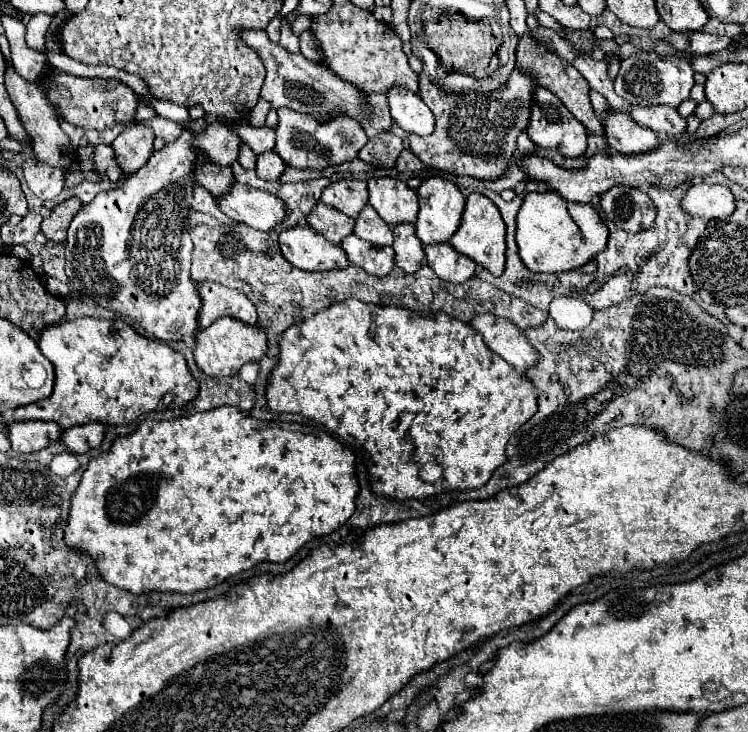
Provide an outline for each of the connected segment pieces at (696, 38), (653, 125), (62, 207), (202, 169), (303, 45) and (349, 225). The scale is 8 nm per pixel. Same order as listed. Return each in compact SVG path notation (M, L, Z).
M692 32L690 34L690 52L694 52L696 56L706 56L706 54L714 54L720 52L724 48L730 46L730 38L728 36L714 36L714 34L706 34L706 32Z
M632 106L628 112L640 126L646 126L654 132L678 136L686 132L686 118L678 114L676 108L670 106L650 106L650 108L640 108Z
M76 196L60 202L56 208L52 208L52 212L44 218L42 222L42 232L56 242L64 242L66 240L66 230L72 222L72 218L76 216L76 212L80 210L80 200Z
M196 156L194 162L194 180L204 186L212 196L220 196L224 192L230 190L230 184L234 182L232 170L230 166L220 168L218 164L210 164L210 160L206 160L206 156Z
M304 30L300 36L300 54L312 62L318 62L318 64L324 64L322 62L322 52L318 52L318 44L314 44L314 32L310 30Z
M322 200L316 204L314 210L310 210L306 220L314 230L318 230L332 244L340 244L342 238L350 236L354 230L352 218L348 218L346 214L338 212L336 208L324 204Z

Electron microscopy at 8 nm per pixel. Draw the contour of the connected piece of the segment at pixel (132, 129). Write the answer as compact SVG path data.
M142 122L128 124L112 142L118 164L126 174L134 174L138 168L142 168L150 160L154 152L152 144L154 144L154 132Z

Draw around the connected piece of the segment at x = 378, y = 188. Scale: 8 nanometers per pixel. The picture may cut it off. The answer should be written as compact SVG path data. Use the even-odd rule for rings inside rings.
M370 178L368 204L390 226L414 222L418 214L416 192L400 178Z

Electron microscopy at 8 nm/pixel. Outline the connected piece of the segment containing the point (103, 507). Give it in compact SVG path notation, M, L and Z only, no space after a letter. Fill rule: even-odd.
M220 406L208 412L198 412L192 416L182 416L182 418L166 420L166 422L144 420L132 434L114 440L108 454L102 454L90 460L78 490L72 496L64 540L68 546L76 546L88 552L96 560L98 572L102 574L106 582L118 588L124 588L132 594L144 594L152 590L192 594L198 590L212 588L230 576L250 570L252 566L260 562L286 562L298 552L298 548L302 548L312 538L332 534L354 514L356 510L354 500L358 492L360 492L360 484L356 478L356 454L350 448L342 446L326 430L316 428L316 426L304 426L304 424L280 424L274 420L266 422L266 420L252 418L250 414L234 406Z

